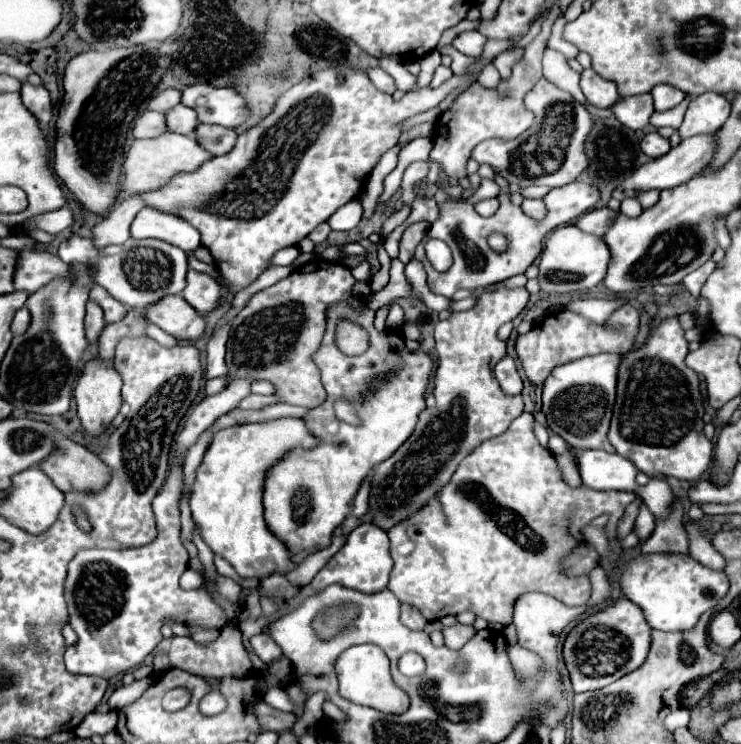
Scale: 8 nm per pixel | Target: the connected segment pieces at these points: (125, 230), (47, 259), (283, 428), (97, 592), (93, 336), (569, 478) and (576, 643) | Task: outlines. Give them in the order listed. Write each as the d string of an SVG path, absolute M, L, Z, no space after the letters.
M128 194L100 224L92 228L92 240L96 248L104 248L114 242L124 244L130 238L130 224L142 208L144 200L140 194Z
M22 250L20 252L20 264L16 268L14 286L16 290L22 290L26 294L34 294L46 284L50 284L54 278L70 278L68 264L64 264L56 254L46 250Z
M276 418L220 430L206 450L192 486L192 516L202 530L204 542L214 554L226 558L240 576L264 578L272 570L290 572L296 568L290 562L288 548L268 530L262 518L260 476L266 476L292 450L310 450L314 446L318 446L318 440L308 432L302 418Z
M238 380L236 384L226 386L220 394L216 396L208 396L204 398L194 412L190 414L190 418L184 424L184 430L176 436L176 450L174 450L174 458L168 470L168 478L164 482L164 486L160 488L160 492L154 498L154 514L156 514L156 524L158 524L158 540L154 540L152 544L140 546L140 548L130 548L130 550L84 550L78 552L74 556L74 560L68 566L68 578L66 578L66 586L64 586L64 596L68 602L68 612L70 612L70 626L74 628L74 632L78 634L78 644L66 648L64 652L64 662L66 662L66 670L70 674L88 674L88 676L102 676L102 678L114 678L130 668L136 668L162 640L162 620L164 618L174 618L180 624L186 626L204 626L204 628L222 628L226 624L226 614L224 610L202 590L182 590L178 580L182 576L182 572L188 568L188 552L182 546L180 540L180 494L182 494L182 458L186 456L188 448L192 448L198 440L198 436L210 428L220 416L228 414L230 410L234 410L240 400L244 400L250 390L248 390L248 380Z
M88 302L86 306L86 338L90 344L94 344L102 332L102 328L106 326L104 322L104 312L98 304Z
M564 452L562 456L556 456L558 464L560 464L560 470L562 470L562 476L564 480L570 484L570 486L580 486L582 478L580 478L580 472L578 472L578 462L574 460L576 454L570 452Z
M620 598L606 610L582 620L564 642L564 662L570 672L574 692L600 690L640 668L650 650L650 634L652 628L646 622L644 612L626 598Z

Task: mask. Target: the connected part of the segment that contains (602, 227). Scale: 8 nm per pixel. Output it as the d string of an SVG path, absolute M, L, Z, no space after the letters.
M594 208L594 210L588 210L584 212L578 220L576 220L576 226L586 232L586 234L594 234L594 236L604 236L608 232L608 228L612 226L612 220L614 220L616 212L612 212L610 208Z

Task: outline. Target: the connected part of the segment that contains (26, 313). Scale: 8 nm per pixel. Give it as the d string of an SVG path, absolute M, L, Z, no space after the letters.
M24 306L24 308L20 308L16 312L16 316L12 320L12 334L20 336L20 334L24 334L28 330L28 326L30 326L30 310Z

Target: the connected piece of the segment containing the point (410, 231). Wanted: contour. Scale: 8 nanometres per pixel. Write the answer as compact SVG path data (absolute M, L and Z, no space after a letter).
M416 222L416 224L410 224L410 226L406 228L406 232L404 232L402 240L400 240L400 256L398 256L402 262L412 260L414 250L416 250L416 246L420 244L420 240L424 238L428 226L430 226L428 222Z

